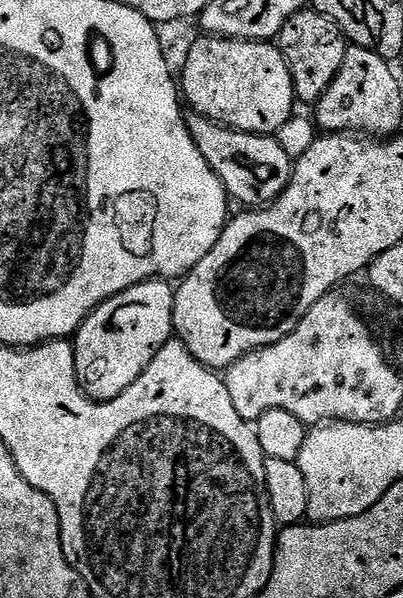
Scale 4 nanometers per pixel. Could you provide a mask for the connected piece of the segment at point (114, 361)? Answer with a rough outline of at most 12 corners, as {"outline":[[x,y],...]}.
{"outline":[[146,280],[73,337],[78,384],[115,400],[175,335],[174,294]]}

